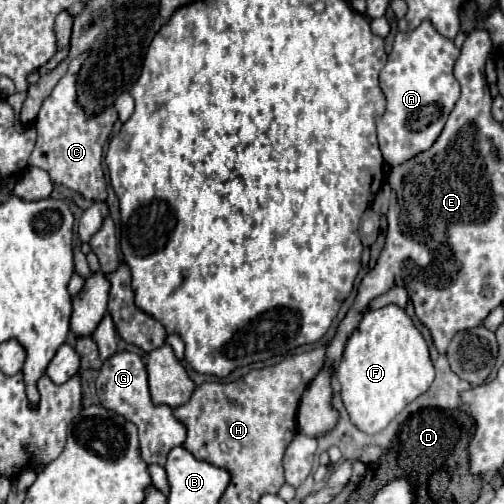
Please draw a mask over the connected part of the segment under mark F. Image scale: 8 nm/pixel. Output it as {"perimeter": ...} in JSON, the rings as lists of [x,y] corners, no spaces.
{"perimeter":[[[388,304],[366,312],[346,342],[342,362],[336,368],[342,386],[342,400],[352,424],[376,434],[384,430],[414,398],[424,394],[434,380],[434,366],[428,344],[404,308]]]}

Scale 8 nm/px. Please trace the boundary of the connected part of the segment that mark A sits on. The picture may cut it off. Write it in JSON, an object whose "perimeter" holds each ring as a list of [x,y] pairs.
{"perimeter":[[[430,20],[410,32],[398,32],[386,66],[380,70],[380,88],[386,96],[386,114],[378,120],[378,142],[384,162],[404,164],[418,152],[428,150],[440,136],[456,100],[460,98],[458,80],[452,74],[460,50],[442,36]]]}

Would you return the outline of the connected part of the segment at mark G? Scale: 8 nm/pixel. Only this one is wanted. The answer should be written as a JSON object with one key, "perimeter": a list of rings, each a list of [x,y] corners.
{"perimeter":[[[118,352],[110,356],[100,368],[100,376],[96,378],[96,390],[100,404],[108,410],[118,412],[126,420],[134,422],[138,426],[140,436],[140,450],[142,458],[148,464],[166,464],[166,456],[172,448],[182,446],[186,440],[186,428],[182,422],[178,422],[168,406],[156,406],[150,400],[148,392],[148,378],[146,378],[146,364],[138,354],[132,352]]]}

